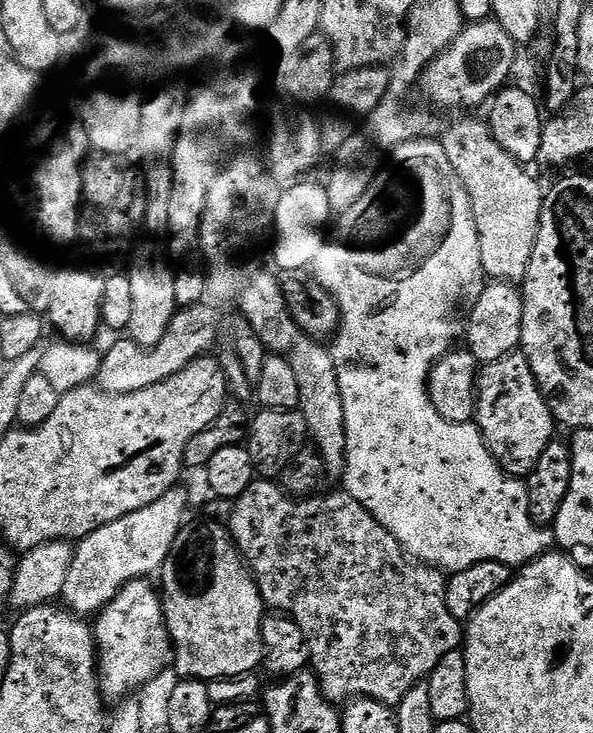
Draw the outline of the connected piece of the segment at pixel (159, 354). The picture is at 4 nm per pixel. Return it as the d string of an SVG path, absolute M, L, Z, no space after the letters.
M197 306L177 311L170 322L162 342L158 346L143 350L133 340L120 338L117 344L103 349L100 357L100 369L94 384L100 391L110 396L125 396L146 390L150 386L162 383L166 378L178 374L190 362L207 357L216 344L216 335L220 332L220 316L209 306Z

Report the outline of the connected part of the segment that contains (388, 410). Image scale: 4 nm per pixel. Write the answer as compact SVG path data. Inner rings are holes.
M436 138L407 140L391 149L392 161L384 169L377 171L371 184L339 217L340 225L336 228L336 237L324 244L321 252L310 267L311 274L316 275L315 283L327 295L332 297L340 311L340 326L336 329L330 351L334 358L334 370L338 374L338 390L342 390L342 410L346 422L346 454L344 455L344 471L342 473L343 491L348 492L374 519L399 542L401 548L413 561L423 562L431 567L451 574L461 572L478 562L502 562L509 566L523 566L539 556L543 556L554 544L554 532L551 527L536 524L530 518L528 505L528 486L523 479L508 476L502 471L496 459L490 454L486 442L482 438L475 423L448 424L446 418L434 410L428 397L428 375L436 361L453 351L456 335L461 335L462 324L452 320L456 312L456 303L460 295L475 282L481 279L480 251L478 250L478 230L474 226L470 197L462 186L458 174L454 174L454 166L450 166L450 158L446 158L443 143Z

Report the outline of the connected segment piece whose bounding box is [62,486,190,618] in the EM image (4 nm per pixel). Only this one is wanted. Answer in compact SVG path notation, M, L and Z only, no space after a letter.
M177 486L158 498L158 502L150 502L150 506L142 506L142 510L126 514L126 518L118 518L118 522L110 522L84 537L72 554L70 574L66 574L62 593L63 607L81 618L95 617L130 581L151 577L151 572L159 573L180 529L185 527L187 512L187 494Z

